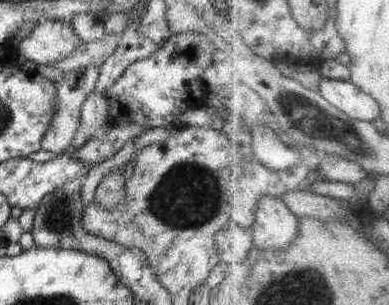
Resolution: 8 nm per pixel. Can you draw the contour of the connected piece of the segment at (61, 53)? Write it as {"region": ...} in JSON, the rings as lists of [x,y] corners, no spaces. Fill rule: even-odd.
{"region":[[[56,19],[38,23],[17,50],[25,60],[48,65],[64,60],[81,43],[70,21]]]}

